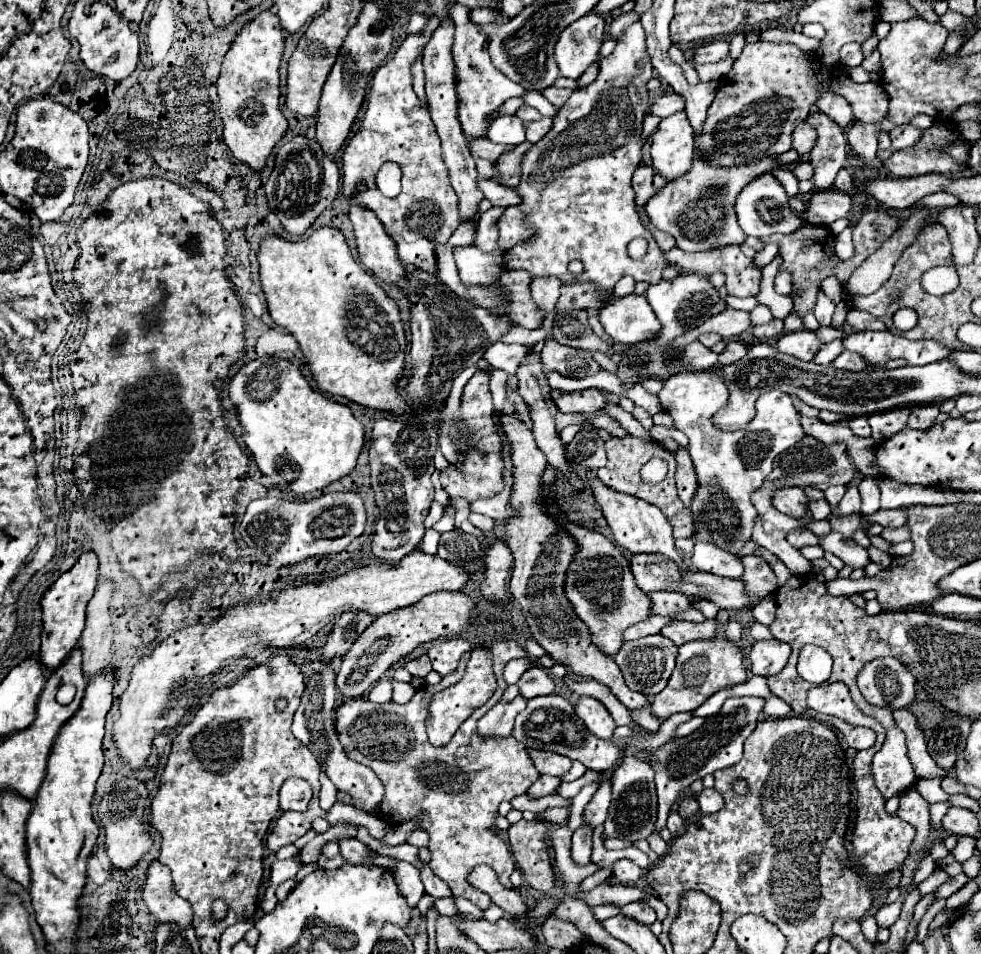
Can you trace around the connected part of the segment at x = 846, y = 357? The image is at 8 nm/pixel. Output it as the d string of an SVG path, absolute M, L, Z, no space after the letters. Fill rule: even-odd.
M849 350L841 352L831 364L833 364L835 368L839 368L839 370L849 370L849 372L859 372L859 370L867 368L867 364L863 364L863 360L859 360L859 356L855 356L855 354L849 352Z

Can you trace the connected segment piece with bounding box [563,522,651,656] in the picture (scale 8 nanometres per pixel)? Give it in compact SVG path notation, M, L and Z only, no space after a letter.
M575 522L563 526L579 542L579 556L575 556L567 570L567 598L571 600L575 614L589 626L595 646L613 656L623 644L623 632L651 616L651 598L635 584L629 556L617 544Z

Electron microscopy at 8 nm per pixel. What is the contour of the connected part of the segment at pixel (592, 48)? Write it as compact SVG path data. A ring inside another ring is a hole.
M587 14L569 24L555 44L555 62L561 76L577 80L589 64L599 58L605 22L597 14Z

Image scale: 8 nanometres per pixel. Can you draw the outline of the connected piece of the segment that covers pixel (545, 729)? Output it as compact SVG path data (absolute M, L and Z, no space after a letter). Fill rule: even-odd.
M559 694L531 698L527 702L527 708L515 720L513 738L525 744L529 750L547 750L547 752L557 752L561 756L567 756L571 760L581 760L587 768L597 772L615 768L621 758L621 748L609 740L599 740L597 736L591 736L585 724L575 716L573 704Z

